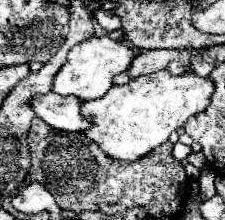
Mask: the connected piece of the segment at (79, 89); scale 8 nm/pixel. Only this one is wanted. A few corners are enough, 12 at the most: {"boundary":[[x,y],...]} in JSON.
{"boundary":[[121,41],[75,45],[51,91],[103,97],[135,53]]}

